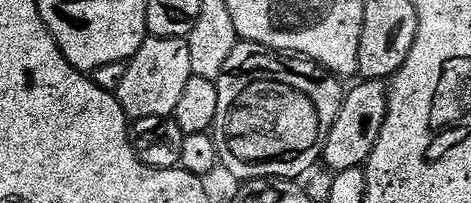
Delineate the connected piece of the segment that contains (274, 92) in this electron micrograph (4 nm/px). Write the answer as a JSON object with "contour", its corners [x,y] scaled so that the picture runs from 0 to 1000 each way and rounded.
{"contour":[[[516,197],[503,202],[456,409],[463,433],[463,571],[454,571],[454,611],[446,655],[459,714],[459,773],[465,813],[469,823],[478,818],[497,872],[535,877],[527,887],[611,887],[603,877],[628,877],[635,857],[641,857],[641,867],[652,862],[665,833],[660,818],[677,793],[679,764],[686,764],[692,670],[726,532],[735,458],[732,429],[722,429],[726,419],[724,389],[715,369],[701,365],[694,345],[673,325],[669,305],[656,305],[652,286],[605,266],[592,246],[575,246],[563,227]]]}

